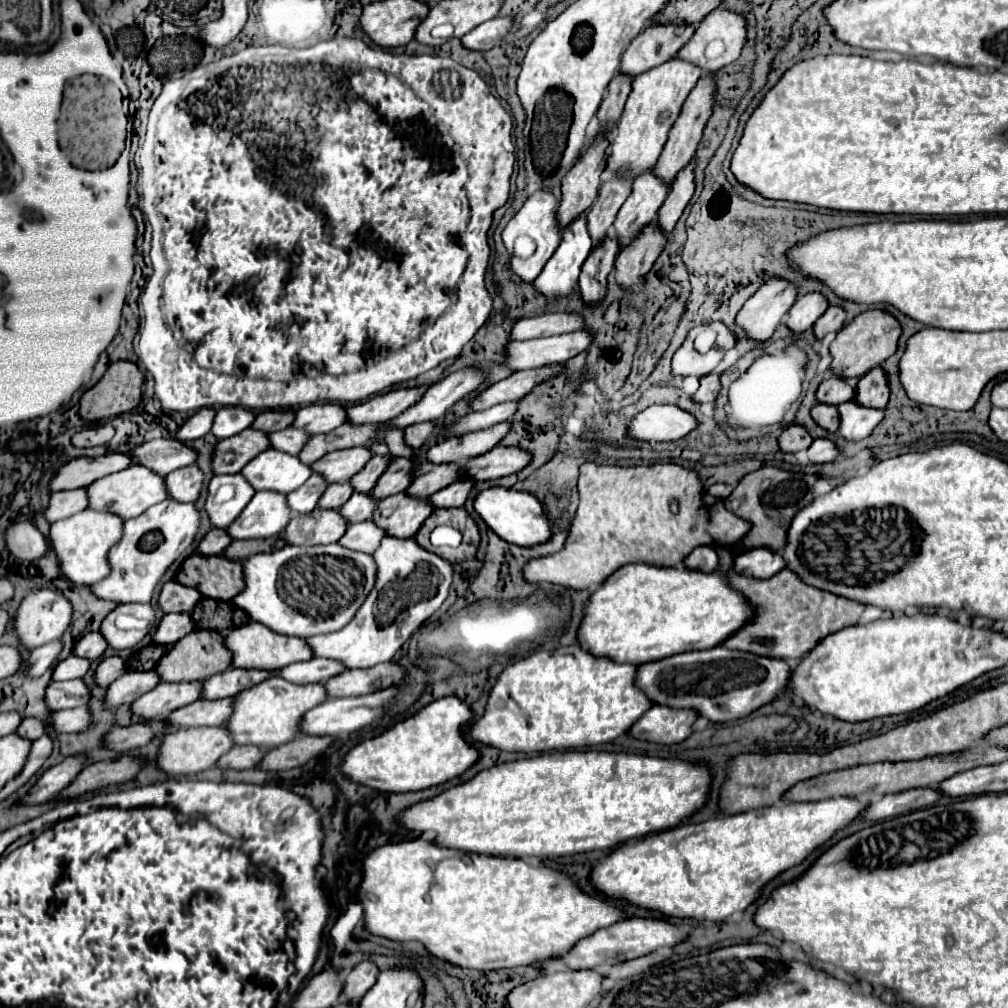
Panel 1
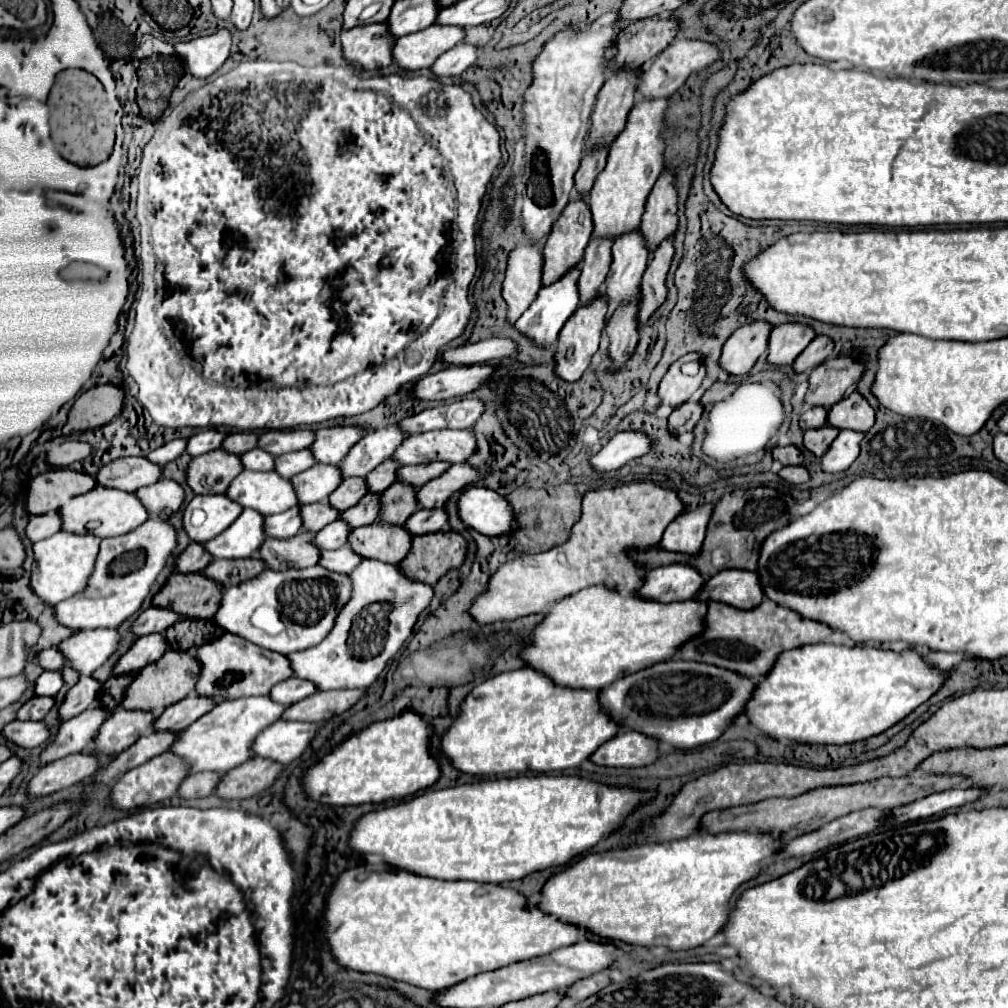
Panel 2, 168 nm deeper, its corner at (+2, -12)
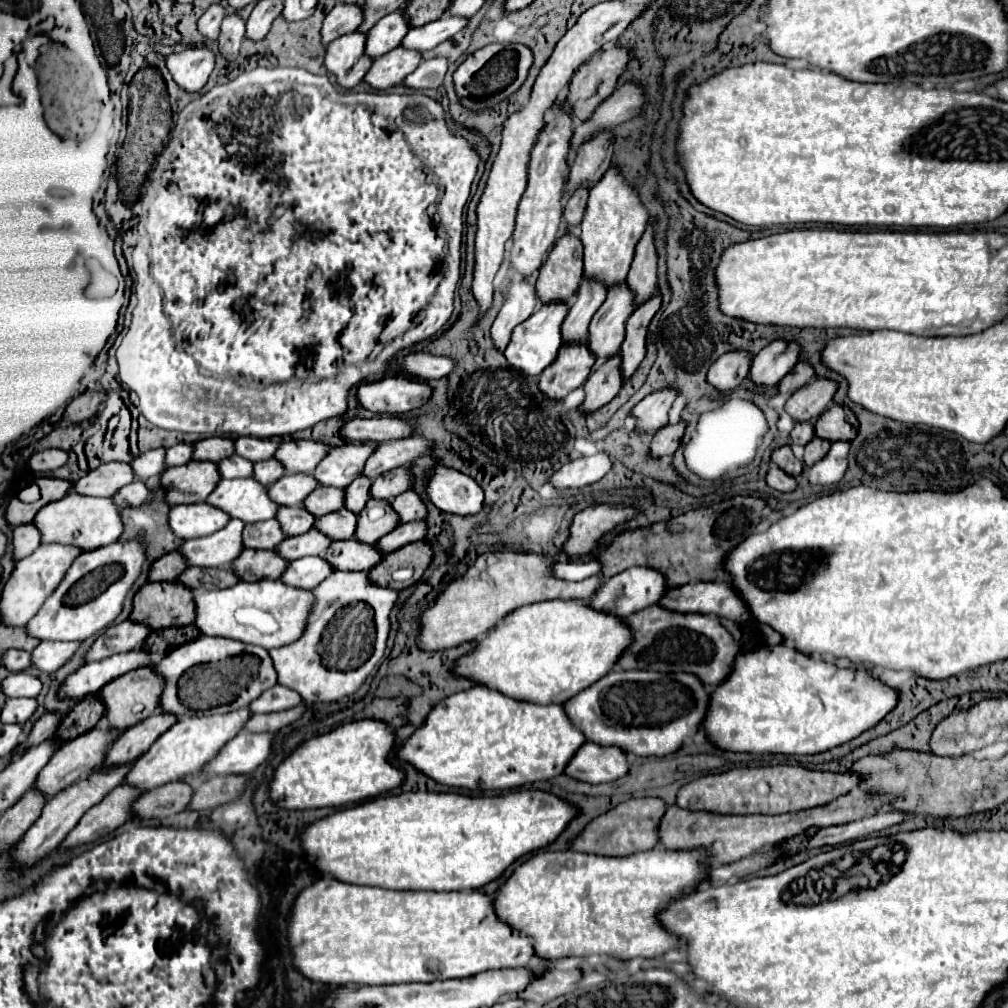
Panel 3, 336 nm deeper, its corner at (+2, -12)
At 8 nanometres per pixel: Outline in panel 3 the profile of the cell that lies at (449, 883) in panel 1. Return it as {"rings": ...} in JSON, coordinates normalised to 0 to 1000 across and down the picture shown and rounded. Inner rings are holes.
{"rings":[[[319,870],[294,890],[284,932],[290,945],[290,957],[308,973],[323,977],[389,977],[407,973],[440,973],[462,971],[486,961],[522,959],[528,951],[528,938],[518,928],[512,928],[502,916],[492,914],[486,890],[474,884],[387,884],[377,880],[357,880],[337,876],[329,870]]]}

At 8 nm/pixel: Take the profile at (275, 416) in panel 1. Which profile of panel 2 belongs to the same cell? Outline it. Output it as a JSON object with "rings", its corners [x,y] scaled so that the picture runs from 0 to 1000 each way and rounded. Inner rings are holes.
{"rings":[[[230,430],[222,436],[220,445],[224,445],[226,449],[234,449],[234,451],[242,451],[244,447],[256,443],[256,432],[254,430]]]}

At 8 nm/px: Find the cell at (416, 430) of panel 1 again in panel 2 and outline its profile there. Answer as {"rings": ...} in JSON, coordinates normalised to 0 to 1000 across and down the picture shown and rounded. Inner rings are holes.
{"rings":[[[385,455],[385,457],[377,459],[377,463],[367,467],[365,473],[363,473],[365,475],[365,487],[377,487],[379,489],[381,485],[385,485],[393,477],[395,465],[397,465],[395,457]]]}

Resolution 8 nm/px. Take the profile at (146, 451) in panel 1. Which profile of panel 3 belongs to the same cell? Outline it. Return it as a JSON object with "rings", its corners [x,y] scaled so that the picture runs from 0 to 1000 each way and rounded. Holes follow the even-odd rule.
{"rings":[[[103,459],[93,467],[87,467],[79,477],[71,481],[71,487],[87,493],[111,493],[119,483],[133,477],[131,463],[127,459]]]}

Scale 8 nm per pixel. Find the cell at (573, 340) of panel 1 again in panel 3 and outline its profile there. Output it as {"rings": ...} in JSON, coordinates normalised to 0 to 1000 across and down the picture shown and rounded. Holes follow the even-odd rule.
{"rings":[[[381,374],[375,378],[359,378],[353,386],[353,394],[361,406],[365,406],[373,412],[395,412],[395,410],[415,406],[427,394],[427,384],[413,380],[413,378],[397,376],[397,374]]]}

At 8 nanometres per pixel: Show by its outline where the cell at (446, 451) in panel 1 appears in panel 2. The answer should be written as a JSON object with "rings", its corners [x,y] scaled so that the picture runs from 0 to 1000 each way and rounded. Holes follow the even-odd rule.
{"rings":[[[431,457],[431,459],[421,459],[421,461],[411,461],[411,463],[397,463],[395,467],[395,477],[403,477],[411,483],[419,483],[427,475],[437,473],[440,467],[444,467],[446,459],[442,457]]]}

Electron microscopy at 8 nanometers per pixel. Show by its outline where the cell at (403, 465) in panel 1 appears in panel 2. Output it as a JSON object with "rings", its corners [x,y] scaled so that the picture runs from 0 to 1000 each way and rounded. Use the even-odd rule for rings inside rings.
{"rings":[[[377,489],[361,491],[361,495],[357,495],[353,503],[347,503],[337,511],[341,511],[341,515],[345,515],[345,519],[349,519],[351,525],[371,519],[377,513]]]}

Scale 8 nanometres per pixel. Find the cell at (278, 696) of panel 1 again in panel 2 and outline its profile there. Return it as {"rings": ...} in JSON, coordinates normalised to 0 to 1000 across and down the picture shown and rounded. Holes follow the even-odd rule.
{"rings":[[[266,689],[258,691],[238,691],[220,695],[212,705],[200,709],[190,721],[179,727],[179,733],[171,741],[171,747],[181,749],[185,757],[194,765],[218,765],[226,767],[230,761],[238,761],[252,751],[252,735],[270,717],[274,717],[286,701],[270,695]]]}

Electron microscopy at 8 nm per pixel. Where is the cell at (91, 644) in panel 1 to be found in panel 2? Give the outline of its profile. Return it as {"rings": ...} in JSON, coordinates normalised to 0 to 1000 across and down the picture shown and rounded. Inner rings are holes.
{"rings":[[[50,642],[50,644],[40,646],[38,652],[36,652],[36,656],[38,656],[44,664],[56,664],[56,666],[60,666],[60,664],[63,664],[63,662],[67,660],[67,654],[63,652],[63,648],[58,646],[56,642]]]}

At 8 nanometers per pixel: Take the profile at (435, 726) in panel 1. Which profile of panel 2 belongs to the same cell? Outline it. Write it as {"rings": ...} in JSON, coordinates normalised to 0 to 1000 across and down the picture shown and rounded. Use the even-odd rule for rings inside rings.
{"rings":[[[415,707],[375,715],[343,733],[335,743],[310,759],[302,769],[302,783],[308,793],[323,799],[359,799],[399,793],[429,781],[438,765],[437,755],[427,745],[431,721]]]}

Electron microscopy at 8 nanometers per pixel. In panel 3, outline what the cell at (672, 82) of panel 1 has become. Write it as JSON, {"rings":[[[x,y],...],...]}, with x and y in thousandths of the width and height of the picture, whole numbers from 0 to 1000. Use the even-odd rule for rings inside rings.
{"rings":[[[607,164],[599,178],[587,186],[579,219],[575,223],[575,239],[579,243],[579,275],[595,279],[601,287],[621,279],[625,261],[629,257],[631,241],[635,239],[643,221],[643,211],[633,197],[633,191],[617,178]]]}

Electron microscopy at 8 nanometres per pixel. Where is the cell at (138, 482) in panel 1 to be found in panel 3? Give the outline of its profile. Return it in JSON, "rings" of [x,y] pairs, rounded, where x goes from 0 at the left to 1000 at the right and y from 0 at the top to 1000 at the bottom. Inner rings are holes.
{"rings":[[[63,491],[58,497],[48,499],[42,503],[34,517],[32,517],[42,531],[42,539],[60,539],[60,541],[73,541],[79,547],[91,547],[99,545],[103,541],[109,541],[117,537],[121,531],[121,515],[119,515],[119,503],[111,499],[111,495],[99,495],[99,493],[83,493],[83,491]]]}

